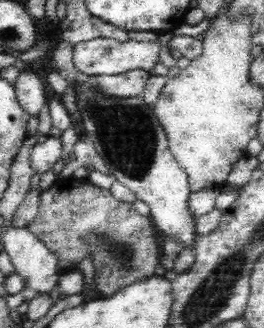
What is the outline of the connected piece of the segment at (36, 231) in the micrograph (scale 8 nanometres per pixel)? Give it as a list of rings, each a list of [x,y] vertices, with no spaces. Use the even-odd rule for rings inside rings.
[[[56,178],[50,188],[41,190],[38,214],[25,227],[56,255],[60,273],[79,269],[80,263],[89,257],[94,267],[93,288],[102,298],[157,273],[157,230],[151,217],[140,215],[133,203],[118,201],[110,189],[96,188],[86,178]]]

